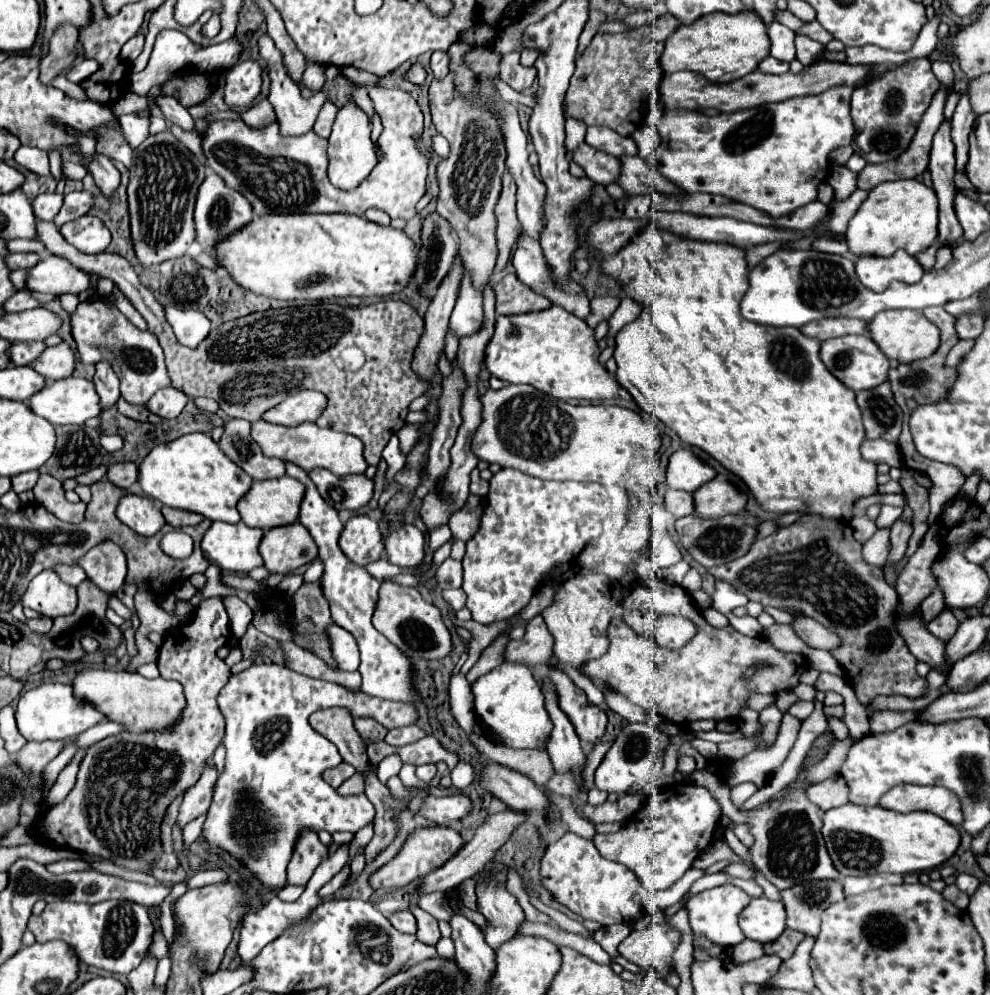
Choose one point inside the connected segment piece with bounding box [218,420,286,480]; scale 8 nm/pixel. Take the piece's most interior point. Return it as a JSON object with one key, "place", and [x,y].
{"place":[236,442]}

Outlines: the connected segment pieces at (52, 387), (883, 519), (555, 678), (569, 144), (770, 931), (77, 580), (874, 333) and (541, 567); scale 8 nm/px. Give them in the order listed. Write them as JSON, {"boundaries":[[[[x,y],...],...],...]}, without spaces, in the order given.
{"boundaries":[[[[80,376],[48,382],[48,386],[34,394],[28,404],[38,416],[54,426],[82,426],[88,418],[96,418],[102,412],[94,384]]],[[[882,506],[880,510],[880,516],[876,518],[876,526],[878,528],[888,528],[892,526],[902,514],[902,508],[896,508],[896,506]]],[[[550,670],[548,676],[556,688],[560,708],[572,720],[580,740],[594,746],[594,742],[604,736],[606,724],[608,724],[606,712],[600,706],[590,704],[586,700],[586,694],[580,688],[576,688],[564,672]]],[[[566,118],[566,150],[568,154],[584,142],[584,132],[586,132],[586,124],[582,120],[576,118]]],[[[766,896],[754,898],[740,914],[740,928],[746,938],[760,944],[776,940],[786,928],[784,904],[778,900],[768,900]]],[[[57,564],[53,569],[57,572],[63,582],[74,587],[77,587],[87,579],[87,575],[84,570],[77,565],[69,566],[65,564]]],[[[888,310],[876,314],[876,318],[868,324],[868,334],[888,358],[894,358],[902,364],[908,364],[912,360],[924,360],[932,356],[932,352],[936,352],[936,348],[940,346],[940,330],[936,328],[936,324],[928,322],[922,312],[914,310]]],[[[502,468],[490,478],[490,492],[484,500],[484,512],[478,532],[466,542],[466,554],[462,558],[464,568],[464,592],[468,594],[468,610],[480,624],[498,622],[510,618],[510,612],[520,612],[544,576],[552,574],[558,566],[576,562],[584,546],[600,536],[602,520],[610,514],[610,498],[600,484],[588,482],[552,482],[532,478],[514,468]]]]}

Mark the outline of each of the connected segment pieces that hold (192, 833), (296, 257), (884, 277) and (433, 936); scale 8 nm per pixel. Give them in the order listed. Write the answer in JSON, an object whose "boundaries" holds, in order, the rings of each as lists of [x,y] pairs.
{"boundaries":[[[[206,814],[198,816],[198,818],[196,818],[196,820],[192,820],[188,826],[184,826],[184,846],[190,846],[194,840],[198,840],[198,838],[200,838],[204,820],[206,820]]],[[[296,214],[296,216],[254,216],[252,224],[232,232],[232,236],[216,244],[216,258],[236,284],[254,294],[278,300],[324,300],[338,296],[388,296],[400,292],[412,278],[416,268],[414,242],[390,226],[378,226],[364,216],[354,214]]],[[[898,250],[892,258],[862,256],[856,262],[856,274],[866,288],[882,292],[892,280],[900,280],[906,284],[918,282],[924,276],[924,268],[920,268],[914,256],[906,254],[904,250]]],[[[410,902],[410,912],[414,914],[416,918],[416,936],[420,942],[426,942],[426,944],[436,944],[438,938],[440,938],[440,930],[438,930],[438,922],[428,916],[422,908],[418,908],[414,902]]]]}

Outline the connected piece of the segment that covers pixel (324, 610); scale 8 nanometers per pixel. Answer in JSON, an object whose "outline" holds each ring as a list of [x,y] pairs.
{"outline":[[[318,582],[300,586],[300,590],[294,594],[294,642],[322,658],[330,668],[338,668],[326,632],[330,624],[330,606],[326,604]]]}

